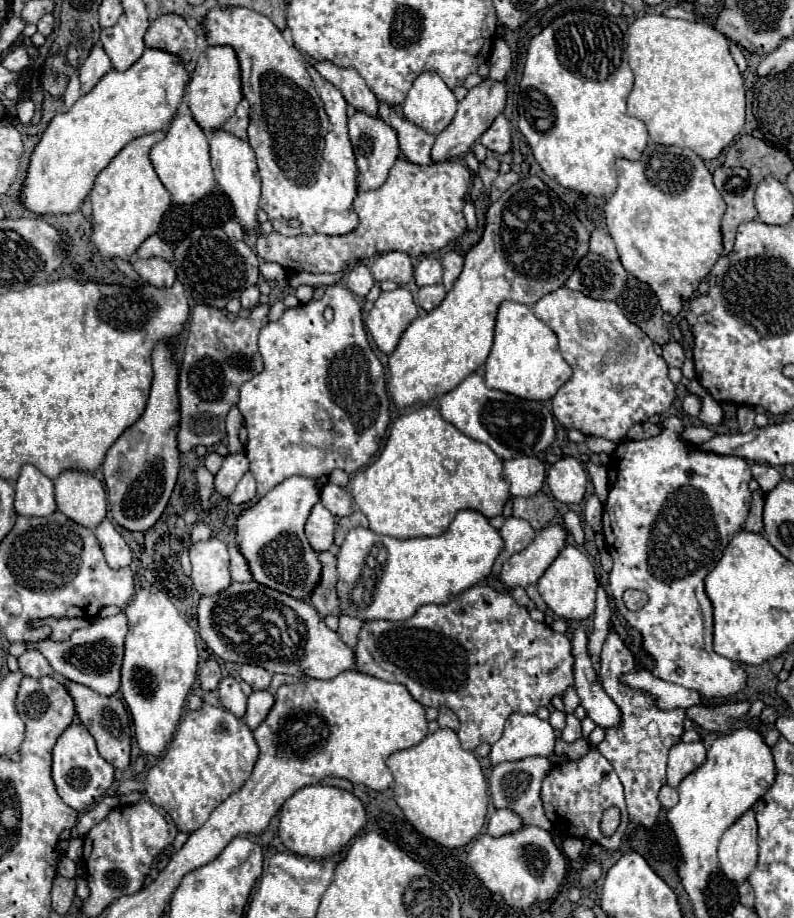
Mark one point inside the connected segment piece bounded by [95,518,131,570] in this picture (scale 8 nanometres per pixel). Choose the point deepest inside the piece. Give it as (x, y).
(117, 553)

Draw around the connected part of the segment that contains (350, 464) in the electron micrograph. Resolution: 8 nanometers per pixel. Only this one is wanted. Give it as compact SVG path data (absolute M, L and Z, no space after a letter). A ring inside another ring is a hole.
M333 284L327 286L323 298L287 308L279 320L261 328L259 346L265 370L241 386L241 400L237 404L249 432L245 454L257 480L257 494L265 496L279 482L295 474L321 478L335 468L351 474L367 466L373 454L377 454L389 426L389 398L383 366L367 342L361 308L353 294L345 286ZM325 306L333 308L333 322L325 322Z

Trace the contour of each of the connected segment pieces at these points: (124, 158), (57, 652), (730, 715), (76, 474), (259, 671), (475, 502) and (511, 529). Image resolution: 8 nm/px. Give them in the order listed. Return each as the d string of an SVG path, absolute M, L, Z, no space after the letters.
M167 130L147 134L129 142L95 180L91 190L91 204L93 204L93 244L99 248L103 258L125 258L131 260L137 246L151 234L158 232L163 214L172 204L171 194L161 184L153 164L149 160L149 150L161 138L165 138Z
M119 612L109 618L99 618L91 622L87 628L75 630L71 638L63 642L55 642L51 638L37 640L37 642L13 642L9 646L9 654L21 656L27 650L37 650L49 660L55 674L63 676L65 680L93 688L103 696L113 696L121 688L121 662L123 662L125 634L127 634L127 616L125 612Z
M727 702L719 706L691 706L687 708L687 718L691 718L695 724L699 724L705 730L727 734L731 724L749 712L749 702Z
M67 470L55 480L55 502L57 502L57 510L61 514L65 514L67 518L71 518L73 522L77 522L85 528L95 528L107 514L105 488L101 486L101 482L95 476L91 476L87 472L79 472L79 470Z
M243 664L239 670L239 676L253 688L253 690L267 690L271 684L271 674L259 666Z
M417 406L407 414L401 414L389 432L389 440L375 460L351 478L351 494L369 520L369 528L375 534L393 536L399 540L415 536L437 536L447 530L459 510L477 510L485 518L495 518L503 512L503 506L511 498L509 482L501 476L503 462L483 442L473 440L459 432L453 424L445 422L435 406Z
M509 518L505 520L503 528L499 530L501 532L501 538L503 538L503 550L499 552L495 564L493 564L493 570L491 574L495 578L499 578L499 572L501 572L501 566L517 552L521 552L523 548L529 546L529 542L533 540L535 536L535 530L529 526L529 522L521 520L521 518Z

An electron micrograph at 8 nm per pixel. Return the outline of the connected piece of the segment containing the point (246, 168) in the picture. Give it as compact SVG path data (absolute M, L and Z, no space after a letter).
M217 128L211 132L209 146L211 146L211 164L215 170L215 180L219 182L223 192L231 198L233 208L235 208L235 216L241 222L241 226L245 228L245 232L255 232L261 180L259 180L253 148L249 146L247 140L241 140L223 128Z

